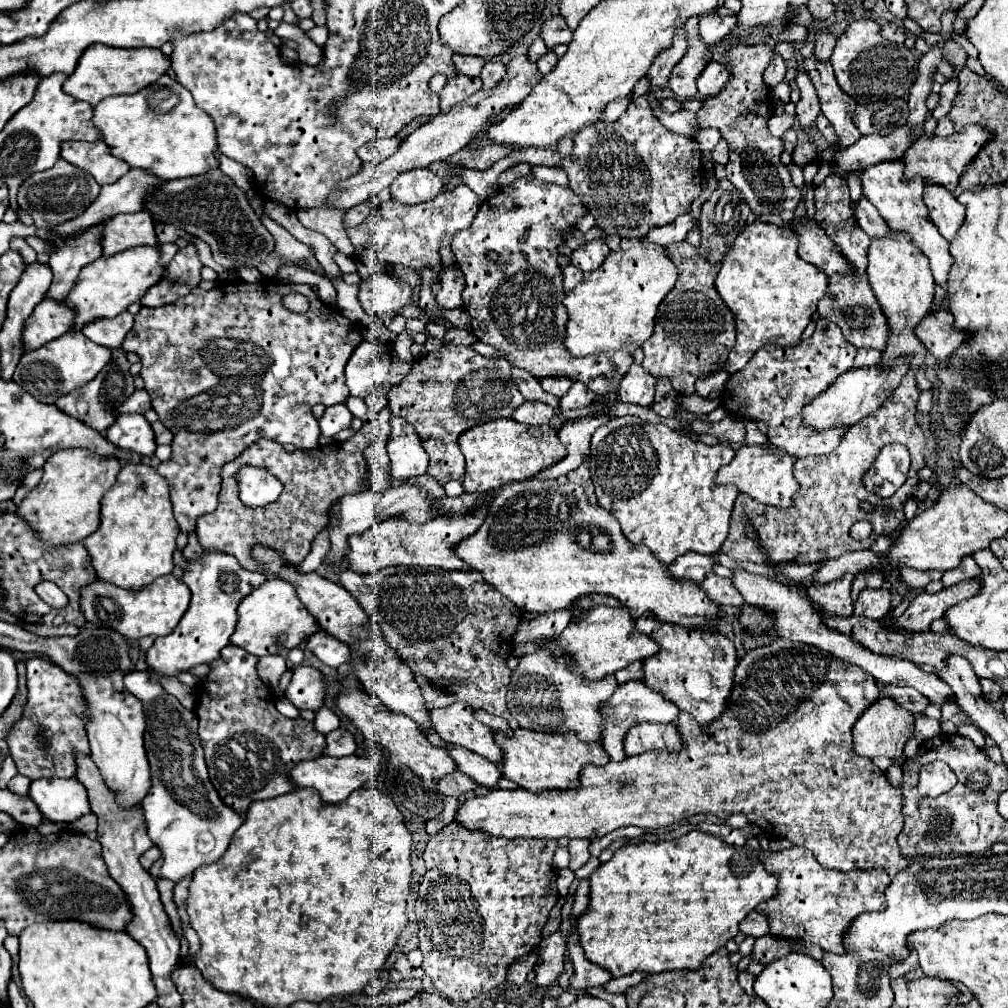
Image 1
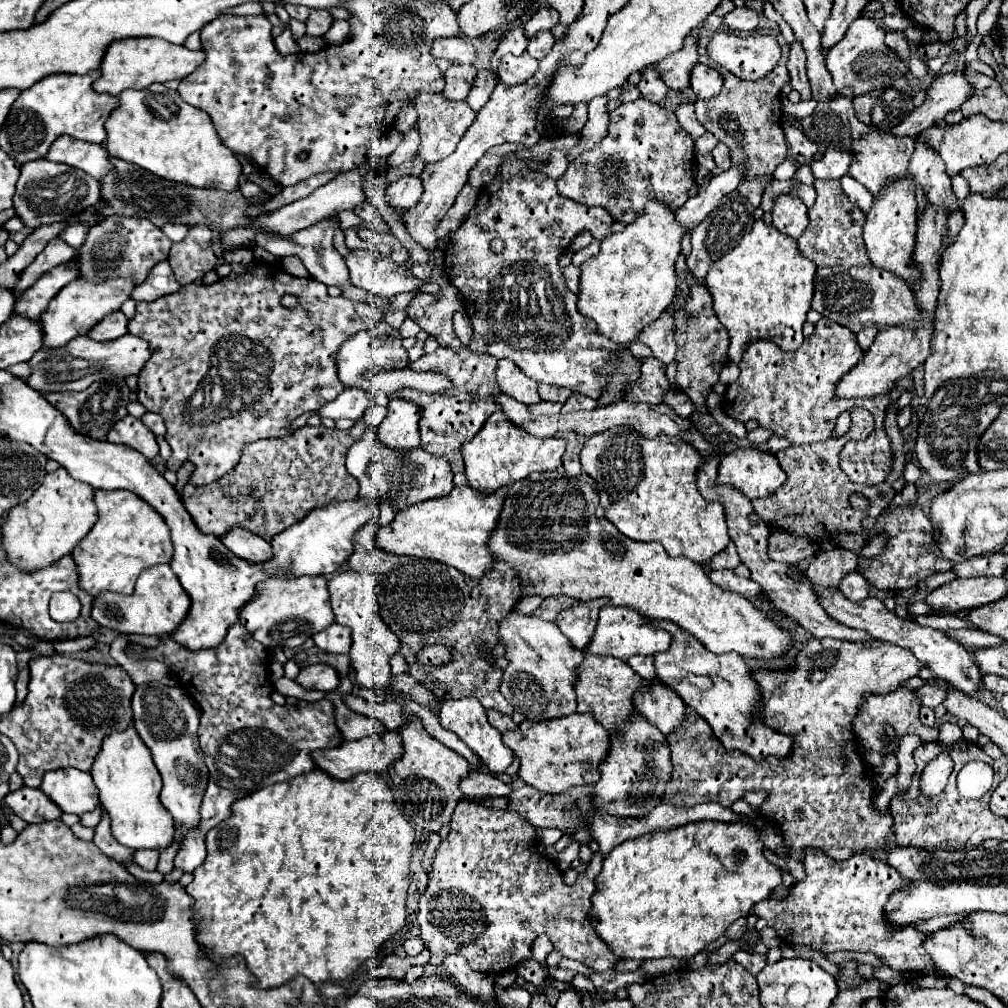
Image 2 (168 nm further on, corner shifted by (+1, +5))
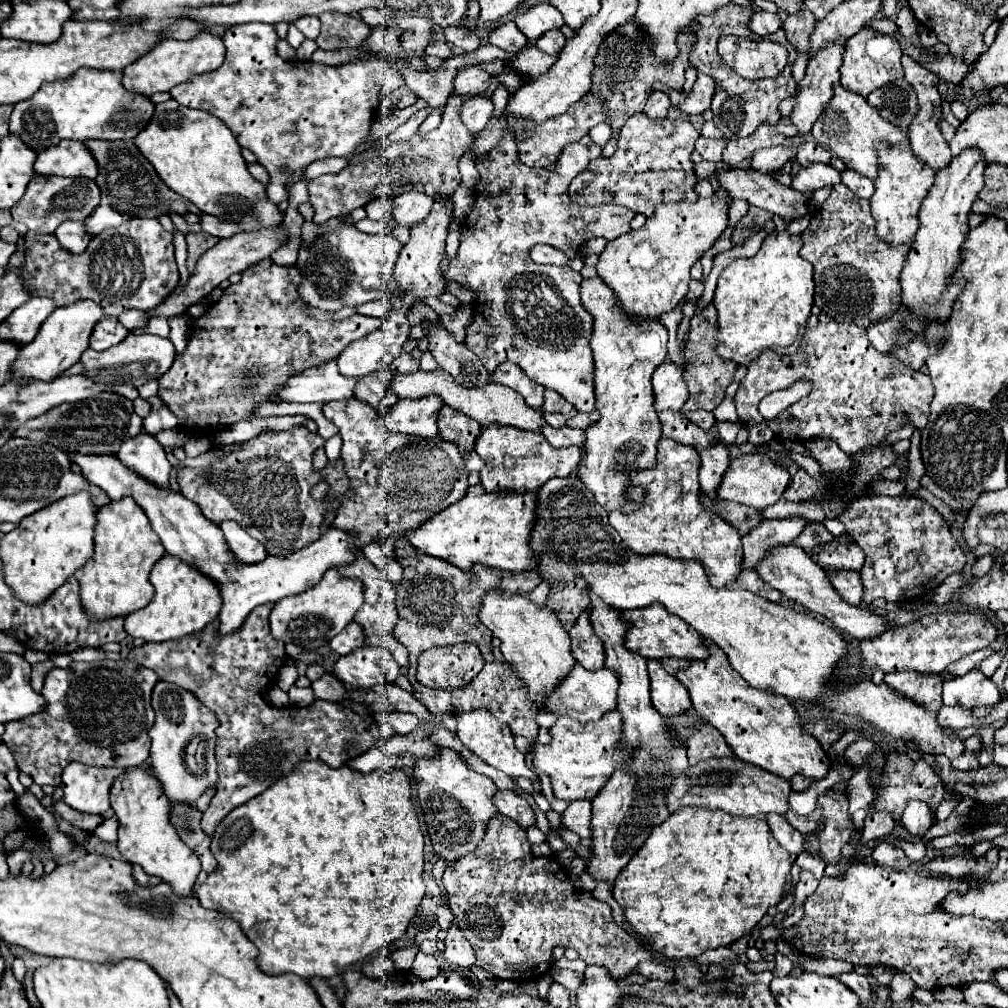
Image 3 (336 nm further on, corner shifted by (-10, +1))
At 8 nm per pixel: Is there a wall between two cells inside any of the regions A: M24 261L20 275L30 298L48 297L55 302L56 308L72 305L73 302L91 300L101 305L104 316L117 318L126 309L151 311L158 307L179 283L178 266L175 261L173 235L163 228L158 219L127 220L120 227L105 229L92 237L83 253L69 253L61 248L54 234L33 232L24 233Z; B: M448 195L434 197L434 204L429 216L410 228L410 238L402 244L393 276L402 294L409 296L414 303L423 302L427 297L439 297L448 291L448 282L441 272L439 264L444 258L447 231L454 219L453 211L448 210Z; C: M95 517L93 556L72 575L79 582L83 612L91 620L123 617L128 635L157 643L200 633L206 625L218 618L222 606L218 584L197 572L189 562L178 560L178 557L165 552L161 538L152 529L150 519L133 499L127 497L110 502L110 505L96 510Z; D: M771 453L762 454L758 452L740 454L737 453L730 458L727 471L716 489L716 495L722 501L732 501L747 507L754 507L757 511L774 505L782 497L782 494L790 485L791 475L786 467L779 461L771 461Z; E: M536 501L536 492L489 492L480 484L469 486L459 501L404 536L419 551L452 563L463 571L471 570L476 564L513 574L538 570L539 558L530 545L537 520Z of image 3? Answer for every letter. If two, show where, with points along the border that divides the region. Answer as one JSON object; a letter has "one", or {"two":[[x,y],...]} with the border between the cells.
{"A":"one","B":"one","C":{"two":[[166,552],[148,575],[153,590],[150,600],[145,606],[130,612],[124,618]]},"D":"one","E":"one"}

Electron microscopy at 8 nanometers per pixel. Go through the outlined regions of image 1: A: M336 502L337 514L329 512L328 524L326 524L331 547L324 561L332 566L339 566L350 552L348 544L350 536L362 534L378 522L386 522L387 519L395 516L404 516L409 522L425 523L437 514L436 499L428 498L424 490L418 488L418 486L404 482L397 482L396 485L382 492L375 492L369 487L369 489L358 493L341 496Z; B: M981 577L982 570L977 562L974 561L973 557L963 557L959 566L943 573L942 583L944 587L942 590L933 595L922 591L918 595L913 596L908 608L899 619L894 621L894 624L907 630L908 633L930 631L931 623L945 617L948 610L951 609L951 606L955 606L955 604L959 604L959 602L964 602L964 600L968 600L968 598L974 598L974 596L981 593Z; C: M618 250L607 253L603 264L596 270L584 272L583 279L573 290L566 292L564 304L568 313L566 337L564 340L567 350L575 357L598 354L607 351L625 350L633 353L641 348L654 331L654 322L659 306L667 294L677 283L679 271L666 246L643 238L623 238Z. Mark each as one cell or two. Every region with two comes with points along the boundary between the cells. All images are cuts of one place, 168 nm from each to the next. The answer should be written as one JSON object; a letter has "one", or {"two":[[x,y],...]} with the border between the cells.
{"A":"one","B":{"two":[[980,579],[965,579],[944,587]]},"C":"one"}

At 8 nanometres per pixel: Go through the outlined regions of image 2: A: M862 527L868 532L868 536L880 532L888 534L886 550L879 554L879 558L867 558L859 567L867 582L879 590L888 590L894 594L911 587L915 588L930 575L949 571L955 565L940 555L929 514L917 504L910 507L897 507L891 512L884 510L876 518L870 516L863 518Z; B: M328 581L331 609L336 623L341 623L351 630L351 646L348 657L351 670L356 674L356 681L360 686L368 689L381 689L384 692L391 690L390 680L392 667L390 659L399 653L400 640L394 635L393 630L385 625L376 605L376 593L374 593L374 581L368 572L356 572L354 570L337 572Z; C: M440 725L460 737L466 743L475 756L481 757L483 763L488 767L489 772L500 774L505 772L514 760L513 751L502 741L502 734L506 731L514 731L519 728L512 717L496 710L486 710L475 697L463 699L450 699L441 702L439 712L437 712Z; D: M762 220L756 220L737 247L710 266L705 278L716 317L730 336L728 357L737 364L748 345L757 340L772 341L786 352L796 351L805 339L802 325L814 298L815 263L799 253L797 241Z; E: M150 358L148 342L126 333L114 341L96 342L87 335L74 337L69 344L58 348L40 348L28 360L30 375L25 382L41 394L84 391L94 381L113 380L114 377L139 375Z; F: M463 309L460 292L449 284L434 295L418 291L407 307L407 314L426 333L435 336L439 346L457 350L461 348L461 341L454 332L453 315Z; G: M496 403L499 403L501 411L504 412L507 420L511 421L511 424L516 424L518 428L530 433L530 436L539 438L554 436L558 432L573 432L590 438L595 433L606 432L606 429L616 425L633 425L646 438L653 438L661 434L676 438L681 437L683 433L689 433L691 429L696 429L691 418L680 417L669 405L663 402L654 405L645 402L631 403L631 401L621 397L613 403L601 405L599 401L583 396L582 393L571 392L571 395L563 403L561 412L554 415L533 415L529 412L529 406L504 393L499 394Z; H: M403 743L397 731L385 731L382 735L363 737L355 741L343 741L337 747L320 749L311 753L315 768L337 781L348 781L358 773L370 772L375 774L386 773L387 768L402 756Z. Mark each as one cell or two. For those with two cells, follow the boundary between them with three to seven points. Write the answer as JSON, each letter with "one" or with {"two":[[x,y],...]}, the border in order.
{"A":"one","B":"one","C":{"two":[[487,710],[485,713],[487,720],[501,734]]},"D":"one","E":"one","F":"one","G":{"two":[[599,404],[590,409],[561,412]]},"H":"one"}

